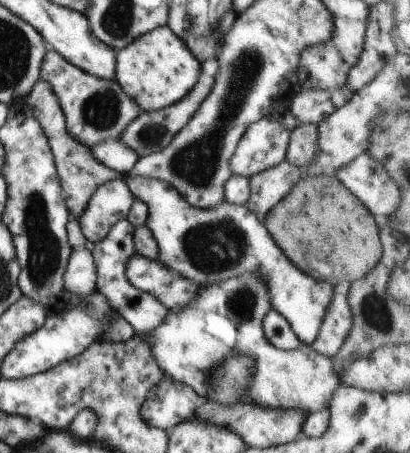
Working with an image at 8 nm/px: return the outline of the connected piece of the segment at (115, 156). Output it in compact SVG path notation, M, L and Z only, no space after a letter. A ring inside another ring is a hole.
M119 139L95 144L90 149L97 162L104 164L107 168L121 172L124 176L127 176L128 172L133 170L133 166L140 157L135 154L133 148L129 148L127 144L123 144Z

